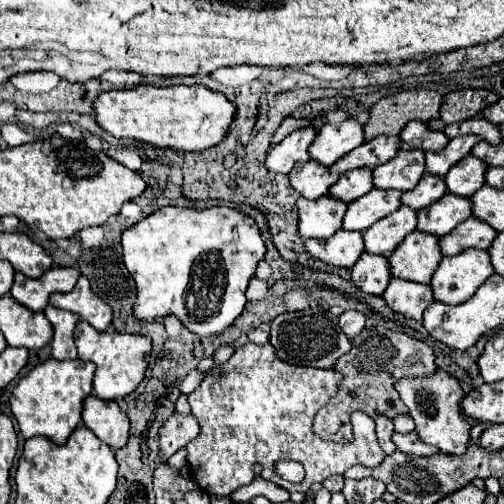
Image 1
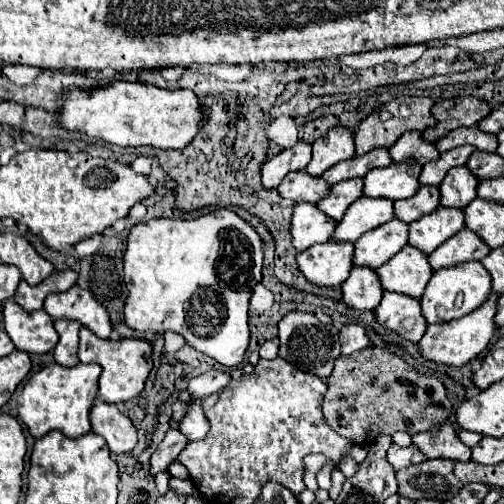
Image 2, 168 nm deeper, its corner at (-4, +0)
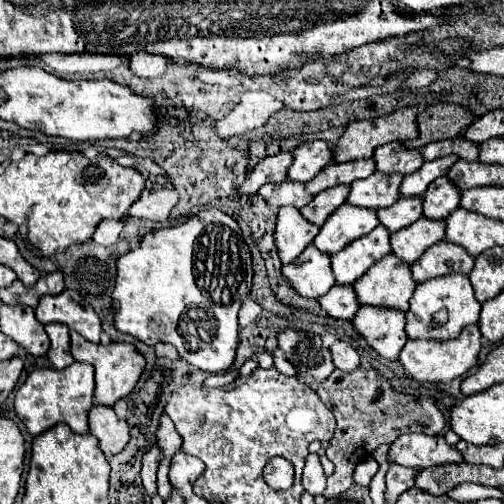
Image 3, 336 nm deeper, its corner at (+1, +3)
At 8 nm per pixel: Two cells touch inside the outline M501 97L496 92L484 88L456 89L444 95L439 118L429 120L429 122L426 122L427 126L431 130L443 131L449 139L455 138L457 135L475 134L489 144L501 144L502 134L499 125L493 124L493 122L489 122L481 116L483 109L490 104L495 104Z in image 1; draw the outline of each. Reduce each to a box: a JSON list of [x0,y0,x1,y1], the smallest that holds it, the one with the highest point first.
[[427,88,502,131],[443,116,502,145]]

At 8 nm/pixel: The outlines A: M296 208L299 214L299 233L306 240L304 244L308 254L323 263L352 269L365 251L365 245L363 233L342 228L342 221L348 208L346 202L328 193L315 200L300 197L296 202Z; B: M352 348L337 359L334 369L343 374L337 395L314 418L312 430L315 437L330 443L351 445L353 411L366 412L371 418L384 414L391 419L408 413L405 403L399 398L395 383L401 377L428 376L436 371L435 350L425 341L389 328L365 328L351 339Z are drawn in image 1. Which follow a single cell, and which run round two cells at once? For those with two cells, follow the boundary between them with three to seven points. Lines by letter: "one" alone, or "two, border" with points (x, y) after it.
A: two, border (341, 228), (328, 237), (308, 238), (306, 240)
B: one

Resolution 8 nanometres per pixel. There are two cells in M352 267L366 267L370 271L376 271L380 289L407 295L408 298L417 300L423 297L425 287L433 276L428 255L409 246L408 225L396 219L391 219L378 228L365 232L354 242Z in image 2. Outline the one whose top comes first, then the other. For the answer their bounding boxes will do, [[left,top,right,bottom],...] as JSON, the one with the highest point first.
[[352,219,408,271],[376,243,433,300]]

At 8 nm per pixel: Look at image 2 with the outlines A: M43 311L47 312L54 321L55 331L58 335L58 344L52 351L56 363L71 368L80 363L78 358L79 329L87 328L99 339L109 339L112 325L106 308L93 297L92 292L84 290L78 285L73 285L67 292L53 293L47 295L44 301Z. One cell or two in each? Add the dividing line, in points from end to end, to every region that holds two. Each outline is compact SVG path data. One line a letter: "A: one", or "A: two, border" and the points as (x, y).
A: two, border (54, 321), (60, 318), (73, 319), (81, 326)

